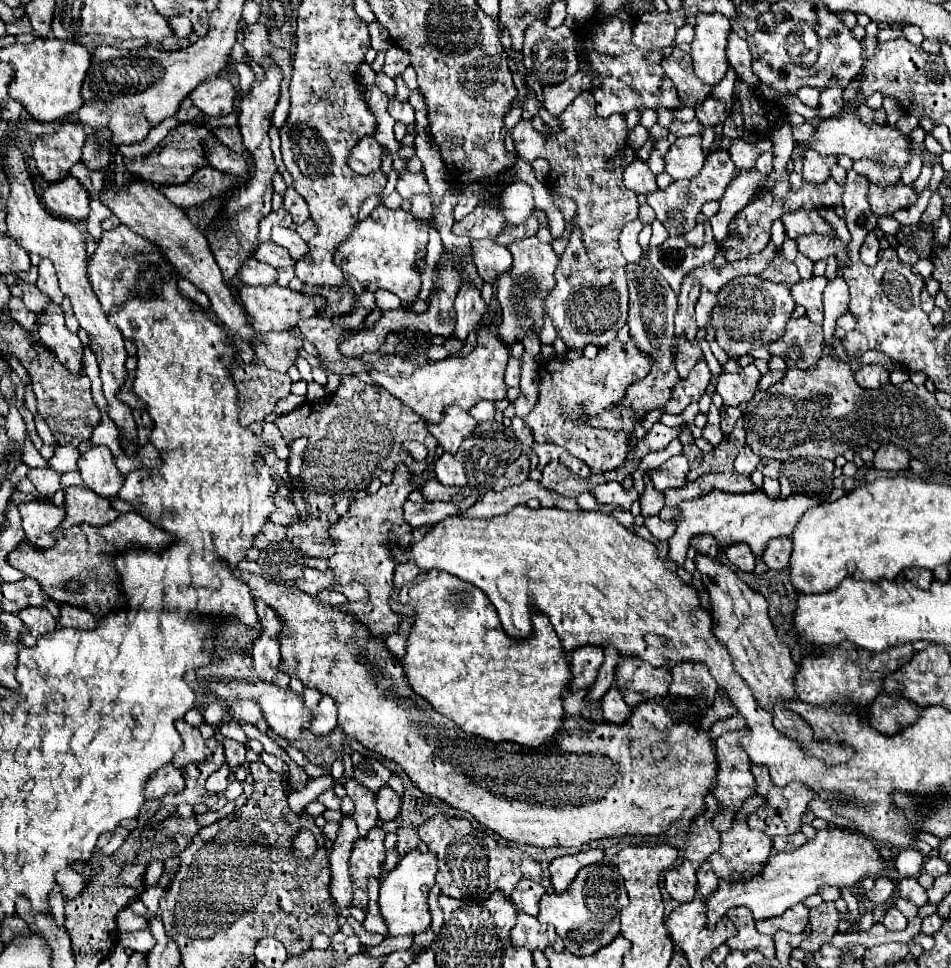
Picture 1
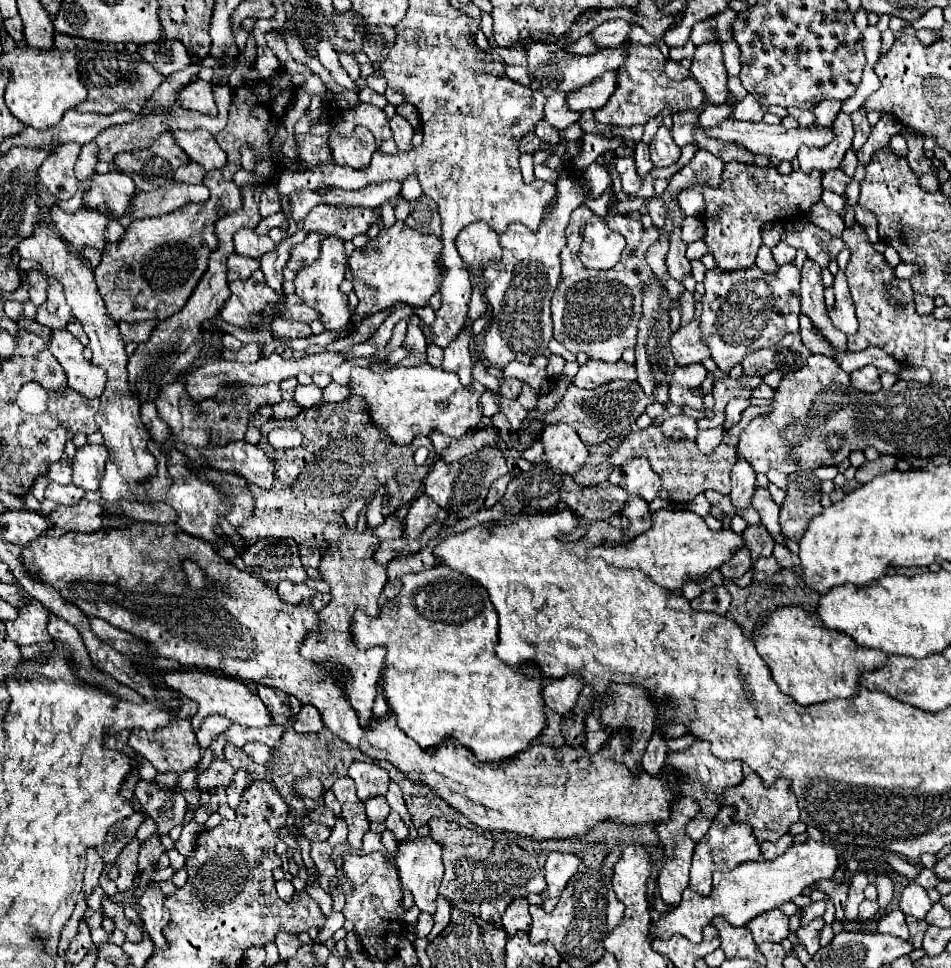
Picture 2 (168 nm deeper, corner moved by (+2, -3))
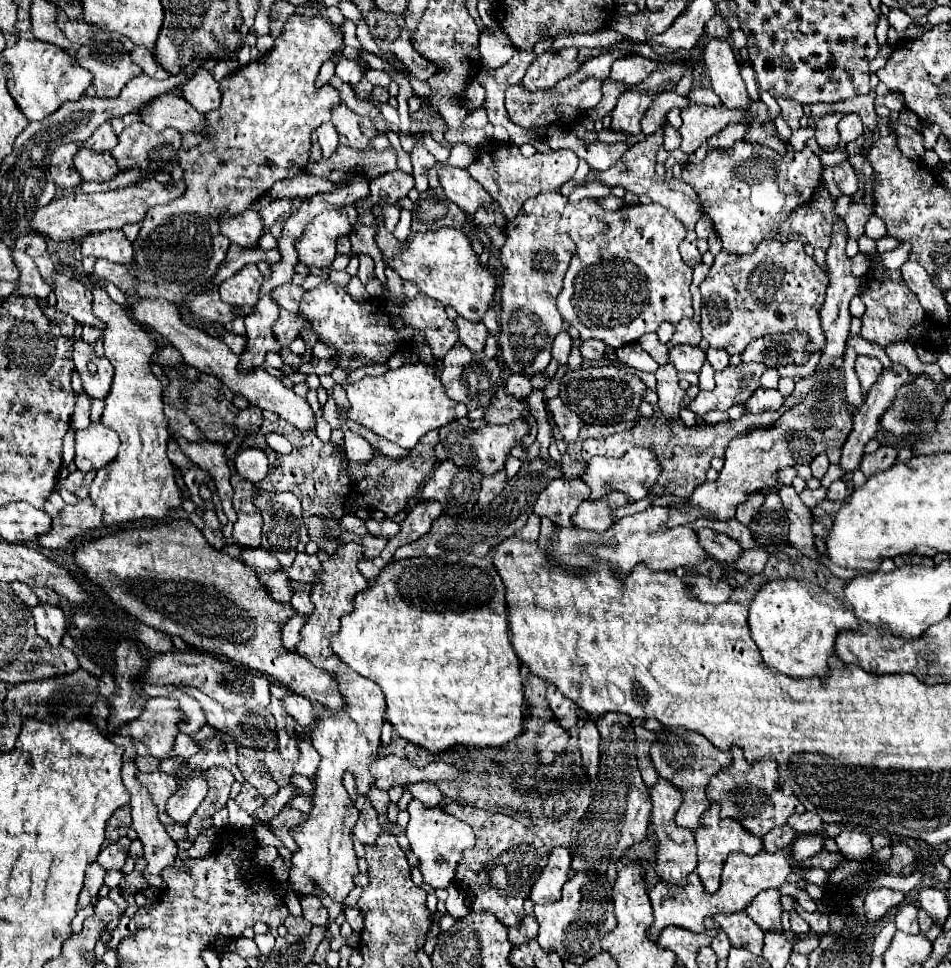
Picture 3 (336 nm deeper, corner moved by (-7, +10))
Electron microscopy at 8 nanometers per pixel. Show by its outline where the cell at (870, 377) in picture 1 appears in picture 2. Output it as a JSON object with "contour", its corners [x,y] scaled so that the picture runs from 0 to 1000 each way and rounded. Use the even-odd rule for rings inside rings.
{"contour":[[[913,376],[894,386],[894,395],[904,405],[923,405],[925,403],[925,384],[921,378]]]}

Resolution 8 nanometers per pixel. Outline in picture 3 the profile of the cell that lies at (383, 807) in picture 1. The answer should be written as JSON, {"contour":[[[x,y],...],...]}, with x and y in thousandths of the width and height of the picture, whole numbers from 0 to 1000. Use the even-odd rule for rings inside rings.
{"contour":[[[390,813],[390,817],[386,819],[386,823],[388,823],[388,827],[392,830],[392,834],[394,834],[394,838],[396,838],[399,842],[405,842],[405,840],[407,840],[407,834],[409,834],[409,830],[411,830],[407,817],[396,815],[396,813]]]}

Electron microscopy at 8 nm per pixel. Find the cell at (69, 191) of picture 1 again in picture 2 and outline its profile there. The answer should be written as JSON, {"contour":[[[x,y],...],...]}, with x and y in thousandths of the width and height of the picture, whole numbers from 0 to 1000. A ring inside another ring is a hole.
{"contour":[[[55,213],[53,223],[63,244],[80,258],[86,258],[86,254],[101,254],[103,258],[109,256],[109,236],[114,233],[114,225],[103,217],[88,213],[74,221],[61,213]]]}

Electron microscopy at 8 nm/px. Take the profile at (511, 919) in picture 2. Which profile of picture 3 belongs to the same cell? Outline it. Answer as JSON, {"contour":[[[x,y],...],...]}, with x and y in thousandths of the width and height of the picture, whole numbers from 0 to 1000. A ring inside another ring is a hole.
{"contour":[[[552,947],[550,951],[548,951],[548,958],[544,958],[544,960],[535,960],[535,972],[539,974],[539,976],[548,976],[548,974],[554,974],[554,972],[558,972],[558,970],[563,970],[563,966],[565,966],[565,951],[560,949],[560,947]]]}

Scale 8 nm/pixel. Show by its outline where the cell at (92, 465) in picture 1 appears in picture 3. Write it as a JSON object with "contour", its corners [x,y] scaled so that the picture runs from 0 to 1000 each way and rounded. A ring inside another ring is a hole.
{"contour":[[[96,437],[79,449],[79,482],[83,487],[102,487],[123,472],[125,454],[108,437]]]}

